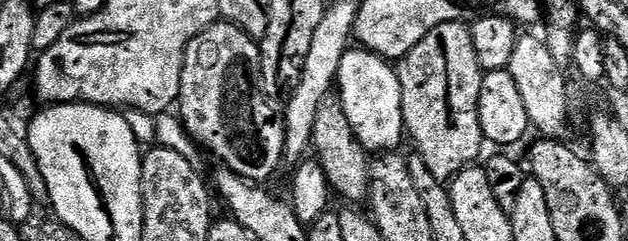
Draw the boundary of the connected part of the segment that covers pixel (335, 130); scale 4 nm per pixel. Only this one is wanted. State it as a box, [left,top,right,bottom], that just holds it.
[313,96,370,204]

